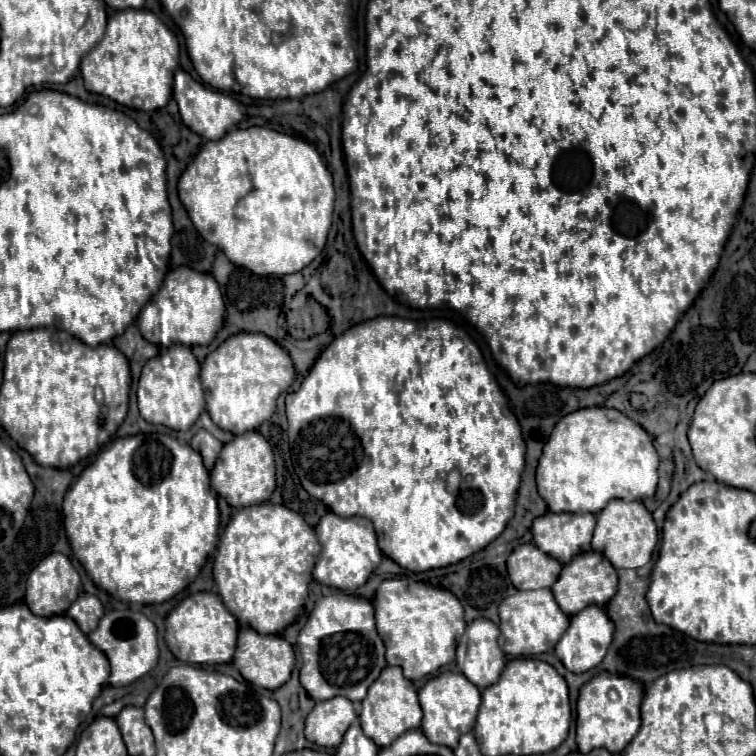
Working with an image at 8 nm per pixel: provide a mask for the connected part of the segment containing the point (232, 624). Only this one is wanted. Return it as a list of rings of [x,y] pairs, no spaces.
[[[198,592],[184,598],[166,618],[166,644],[186,664],[228,664],[232,662],[238,638],[238,622],[214,592]]]

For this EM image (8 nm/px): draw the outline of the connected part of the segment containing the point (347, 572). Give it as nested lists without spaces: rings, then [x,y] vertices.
[[[328,512],[326,516],[322,516],[322,520],[318,522],[314,530],[322,544],[322,554],[318,556],[314,566],[314,580],[344,592],[354,592],[356,588],[364,586],[368,576],[374,572],[374,568],[382,560],[382,552],[378,548],[372,522],[360,516],[342,518],[334,512]]]

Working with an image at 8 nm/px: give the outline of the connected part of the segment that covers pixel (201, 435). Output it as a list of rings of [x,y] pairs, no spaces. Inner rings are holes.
[[[198,430],[196,436],[192,438],[190,446],[200,452],[200,456],[202,456],[202,460],[204,460],[204,466],[206,466],[208,470],[212,470],[218,454],[220,454],[220,450],[222,450],[222,442],[216,440],[210,432]]]

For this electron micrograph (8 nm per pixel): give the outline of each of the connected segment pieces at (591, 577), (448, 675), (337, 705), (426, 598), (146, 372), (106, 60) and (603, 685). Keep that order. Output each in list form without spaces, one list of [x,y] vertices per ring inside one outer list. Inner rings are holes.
[[[592,550],[586,554],[578,554],[570,564],[566,564],[562,568],[558,582],[552,586],[552,594],[554,594],[560,610],[566,616],[570,616],[570,614],[578,614],[578,610],[582,610],[582,606],[590,606],[590,602],[598,602],[598,606],[606,606],[610,602],[610,598],[616,594],[616,586],[618,586],[616,568],[602,554]]]
[[[442,672],[436,678],[428,680],[418,692],[420,706],[424,712],[422,732],[430,742],[450,746],[452,750],[458,746],[458,738],[466,732],[472,732],[480,708],[480,690],[460,672]]]
[[[336,696],[326,702],[316,702],[306,718],[306,740],[324,748],[338,748],[354,720],[356,710],[348,698]]]
[[[390,578],[378,586],[372,606],[376,610],[376,630],[386,646],[386,662],[400,666],[406,678],[420,680],[454,660],[456,642],[466,622],[464,608],[452,592],[424,582]]]
[[[174,344],[170,348],[160,350],[160,354],[156,358],[146,362],[146,366],[142,368],[140,382],[138,382],[138,408],[140,408],[142,418],[148,424],[160,424],[170,430],[184,432],[198,420],[198,416],[204,410],[204,392],[202,392],[202,384],[200,384],[200,364],[188,346]]]
[[[118,10],[108,18],[108,28],[104,32],[104,38],[100,44],[84,56],[80,64],[80,74],[84,78],[84,84],[90,92],[102,94],[118,104],[132,107],[134,96],[140,96],[144,100],[144,110],[158,110],[166,106],[170,94],[172,94],[172,76],[178,68],[178,38],[172,30],[168,30],[162,20],[150,12],[150,10]]]
[[[610,672],[598,674],[582,690],[576,704],[576,742],[578,752],[588,754],[594,748],[606,748],[612,754],[620,754],[640,728],[640,702],[642,684],[630,678],[616,678]]]

